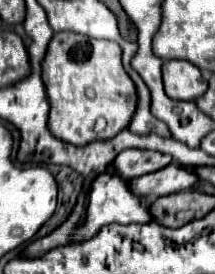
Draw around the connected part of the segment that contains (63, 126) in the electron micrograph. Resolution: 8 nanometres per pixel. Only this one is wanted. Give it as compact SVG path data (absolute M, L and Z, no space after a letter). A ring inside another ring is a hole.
M59 32L53 36L47 48L47 56L43 60L43 82L47 88L47 96L51 102L51 112L49 112L49 130L53 136L57 136L63 142L75 144L75 146L85 146L93 140L109 140L117 136L117 132L125 130L129 126L129 120L133 120L133 112L139 104L137 88L129 74L125 72L121 64L121 46L111 40L95 40L89 36L81 36L75 32ZM97 118L107 120L107 128L103 134L97 134L95 122Z

